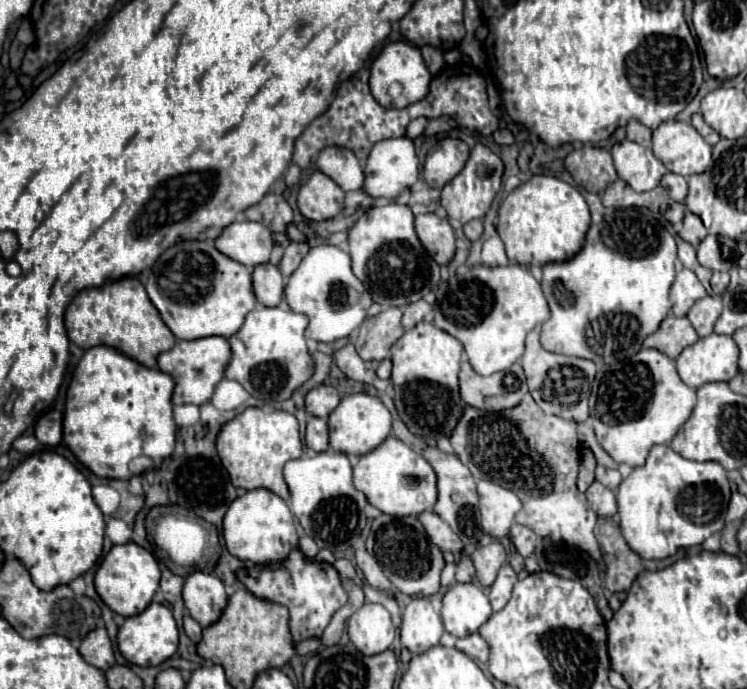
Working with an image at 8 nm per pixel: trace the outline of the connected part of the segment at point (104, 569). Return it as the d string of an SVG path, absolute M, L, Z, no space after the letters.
M127 543L127 545L115 545L103 557L103 561L95 573L95 589L111 611L115 611L123 617L131 617L131 615L141 613L151 603L151 599L159 587L159 579L161 579L161 571L159 571L155 557L141 545Z

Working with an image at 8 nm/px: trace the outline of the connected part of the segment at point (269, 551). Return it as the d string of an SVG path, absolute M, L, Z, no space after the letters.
M267 489L247 491L231 503L223 519L223 537L233 557L241 561L251 561L255 565L281 563L287 559L291 549L299 547L299 527L293 513L279 495Z

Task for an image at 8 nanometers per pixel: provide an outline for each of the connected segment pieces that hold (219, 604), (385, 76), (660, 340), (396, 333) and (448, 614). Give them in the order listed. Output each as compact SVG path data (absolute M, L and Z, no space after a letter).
M195 571L185 581L183 601L189 615L205 629L213 625L227 607L225 585L215 575Z
M405 41L389 42L389 45L383 47L381 55L371 65L371 77L369 77L371 93L379 101L379 105L393 105L395 99L387 93L387 89L393 81L399 81L403 85L403 93L397 97L397 101L421 101L421 99L425 99L425 95L429 93L431 73L421 57L419 47L413 47Z
M667 315L667 319L661 323L661 327L651 337L647 337L643 347L657 349L657 351L665 353L667 357L677 359L679 353L685 347L693 345L697 339L699 337L697 337L697 333L695 333L695 329L687 317Z
M387 307L375 317L367 317L359 329L355 349L365 361L381 361L389 357L391 345L405 333L401 325L401 309Z
M455 583L443 597L443 625L455 637L475 633L491 613L487 595L475 583Z

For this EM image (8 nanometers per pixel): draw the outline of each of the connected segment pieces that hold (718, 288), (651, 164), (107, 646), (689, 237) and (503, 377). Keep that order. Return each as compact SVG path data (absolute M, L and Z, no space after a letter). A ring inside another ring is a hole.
M714 272L710 280L711 287L718 293L723 293L730 282L728 273Z
M625 139L615 143L611 153L619 177L637 193L655 189L661 177L667 173L665 165L653 155L653 151L639 143Z
M103 627L91 631L79 645L79 653L83 653L85 661L95 665L101 671L107 671L115 665L115 653L111 639Z
M687 211L687 213L685 213L685 219L683 219L683 229L679 231L679 237L681 237L683 241L691 243L693 247L697 247L697 245L703 241L705 235L707 235L705 225L699 221L699 217L695 217L695 213Z
M465 361L461 363L459 387L461 387L461 399L467 405L489 413L517 407L523 395L527 393L525 373L519 363L515 363L511 369L483 377L475 373L473 367Z

